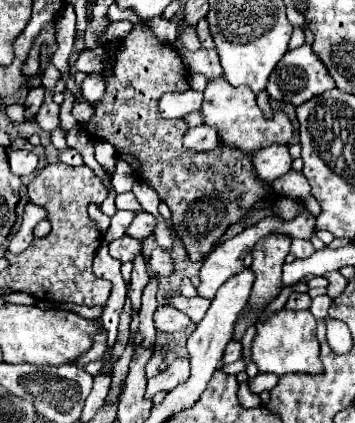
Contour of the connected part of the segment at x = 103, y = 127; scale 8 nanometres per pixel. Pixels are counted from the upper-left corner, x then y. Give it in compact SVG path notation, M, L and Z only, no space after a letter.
M142 24L134 26L126 40L118 44L118 56L114 56L110 70L112 76L106 78L106 94L100 102L94 104L94 116L86 124L82 124L82 130L88 136L94 136L96 140L110 142L118 150L118 156L132 166L134 174L158 192L160 200L166 202L172 210L172 228L184 242L190 260L202 260L216 246L218 238L226 232L226 228L238 222L244 216L244 212L250 206L254 206L254 202L268 196L272 192L272 186L260 182L260 178L254 172L252 158L238 148L218 146L210 152L194 152L182 146L182 136L188 130L186 122L182 118L162 118L158 112L158 100L166 92L186 92L190 88L188 70L182 64L178 52L170 44L160 42L149 27Z

